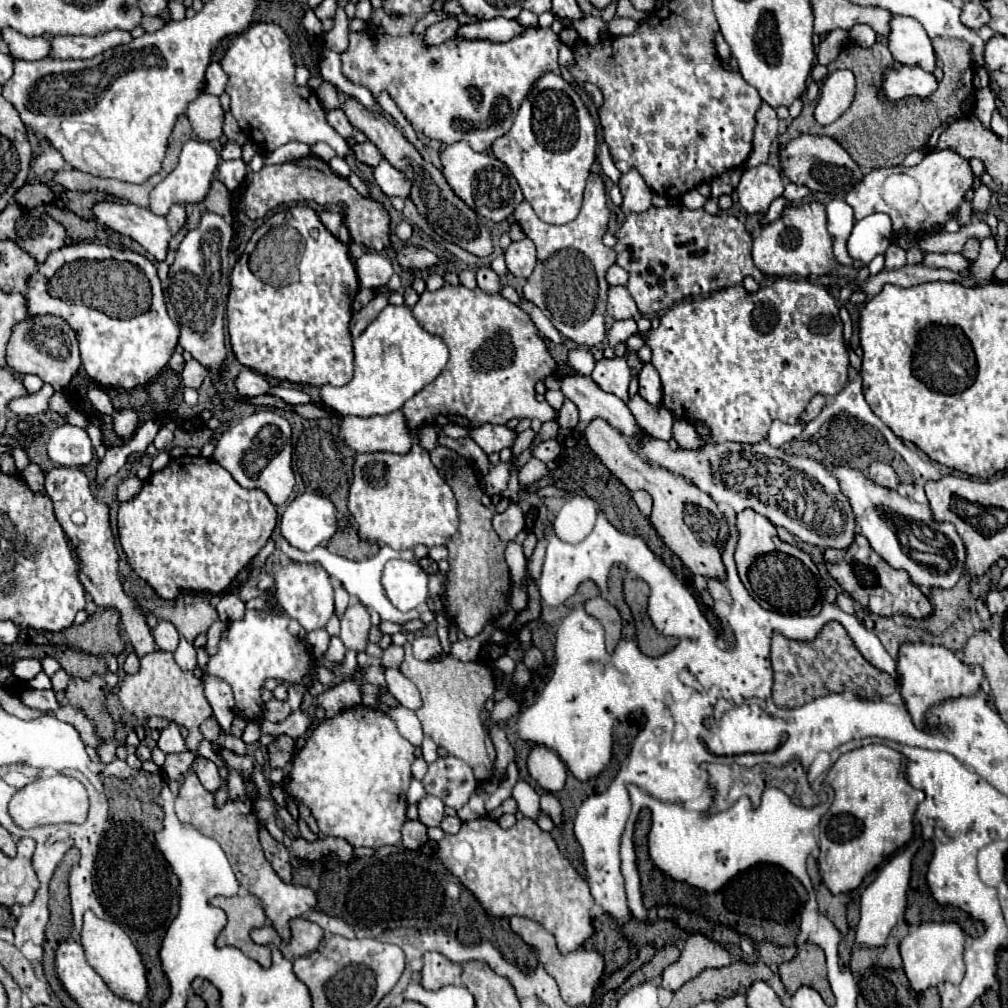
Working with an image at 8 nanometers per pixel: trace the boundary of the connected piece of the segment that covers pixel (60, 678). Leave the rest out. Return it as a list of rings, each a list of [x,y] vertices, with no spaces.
[[[59,670],[57,674],[53,674],[51,676],[51,684],[53,684],[53,692],[57,694],[57,692],[61,692],[61,690],[65,690],[67,688],[67,684],[69,684],[69,680],[71,680],[71,676],[65,672],[65,670]]]

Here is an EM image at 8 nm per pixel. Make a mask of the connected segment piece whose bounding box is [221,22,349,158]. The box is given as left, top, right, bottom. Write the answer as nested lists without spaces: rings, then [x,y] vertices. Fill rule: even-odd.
[[[259,22],[237,34],[223,60],[221,68],[229,76],[227,94],[231,96],[231,114],[239,128],[255,144],[273,152],[275,148],[299,140],[309,146],[327,142],[341,158],[349,154],[349,144],[325,120],[325,110],[315,92],[307,86],[295,84],[295,64],[291,60],[291,42],[279,24]]]

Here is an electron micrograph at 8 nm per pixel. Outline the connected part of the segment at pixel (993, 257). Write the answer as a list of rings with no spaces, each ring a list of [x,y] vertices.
[[[993,237],[984,239],[984,247],[979,250],[978,257],[970,261],[970,272],[977,278],[993,280],[993,272],[1001,262],[1001,254],[997,250],[997,244]]]

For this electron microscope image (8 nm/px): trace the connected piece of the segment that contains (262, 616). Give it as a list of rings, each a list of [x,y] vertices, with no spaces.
[[[247,610],[243,620],[229,624],[227,634],[219,642],[217,654],[207,662],[209,674],[215,674],[231,684],[237,716],[245,720],[255,722],[263,716],[265,704],[261,700],[261,688],[267,678],[289,680],[305,686],[311,682],[311,652],[301,638],[289,634],[287,624],[289,616],[285,614]]]

